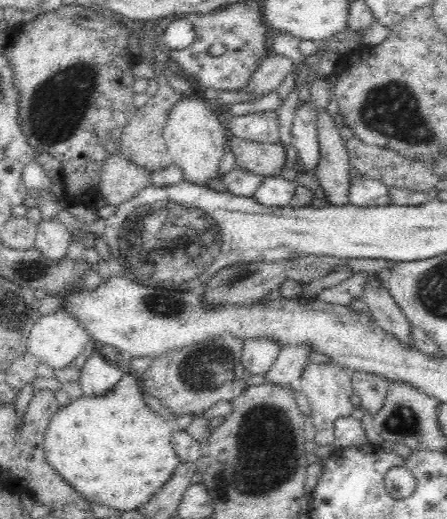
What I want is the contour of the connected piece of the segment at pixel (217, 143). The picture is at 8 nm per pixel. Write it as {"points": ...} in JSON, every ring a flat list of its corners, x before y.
{"points":[[194,94,183,97,168,115,162,135,173,162,182,168,184,181,208,187,208,183,218,177,221,156,227,150,228,133,224,117,207,100,201,102]]}

